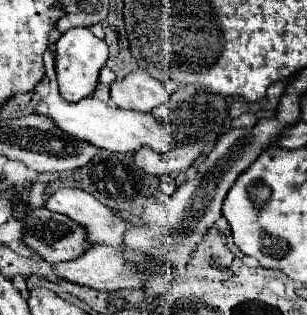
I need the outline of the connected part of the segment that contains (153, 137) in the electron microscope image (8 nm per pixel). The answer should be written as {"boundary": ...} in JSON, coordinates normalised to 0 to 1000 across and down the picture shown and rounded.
{"boundary":[[[176,143],[160,146],[143,171],[140,194],[150,241],[163,244],[163,270],[169,289],[150,314],[137,314],[137,327],[150,333],[150,365],[221,429],[241,429],[254,441],[274,441],[326,473],[352,473],[352,479],[378,479],[378,486],[436,486],[463,467],[489,467],[508,486],[560,486],[554,473],[554,422],[541,410],[541,397],[528,384],[515,384],[495,359],[463,359],[463,352],[436,352],[436,346],[384,346],[384,340],[352,340],[339,321],[313,314],[313,308],[280,308],[261,327],[208,327],[208,314],[195,314],[189,276],[182,276],[179,229],[179,152]]]}

